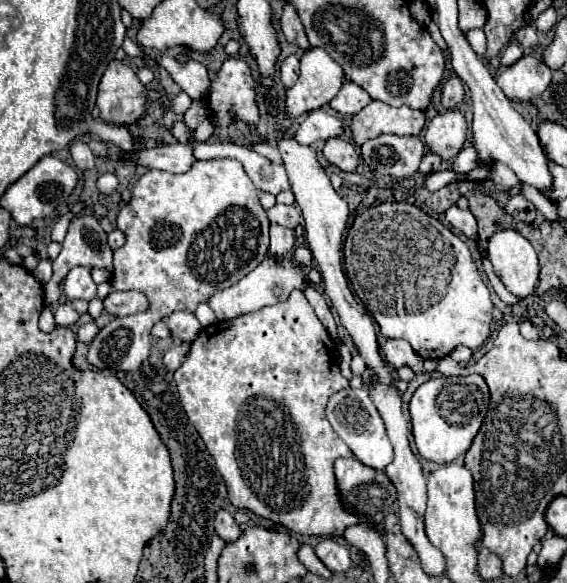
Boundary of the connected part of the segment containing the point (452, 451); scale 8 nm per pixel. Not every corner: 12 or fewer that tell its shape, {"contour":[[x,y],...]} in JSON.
{"contour":[[480,375],[432,377],[410,399],[418,453],[462,457],[490,393]]}

